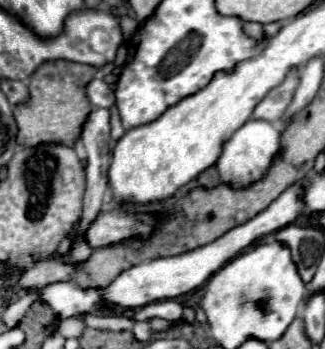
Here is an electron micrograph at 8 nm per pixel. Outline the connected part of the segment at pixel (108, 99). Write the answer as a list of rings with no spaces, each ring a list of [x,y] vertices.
[[[93,79],[87,85],[87,97],[89,97],[93,107],[109,109],[109,107],[115,105],[115,93],[113,93],[113,89],[103,79]]]

